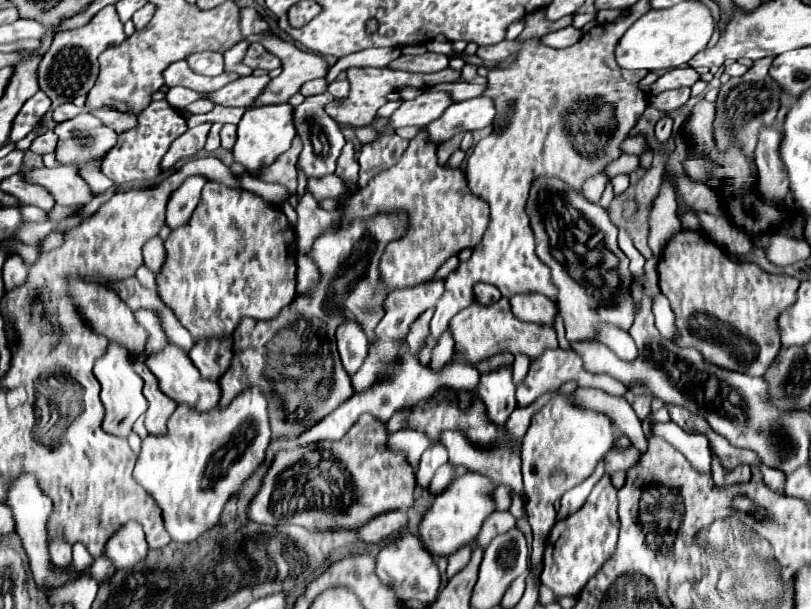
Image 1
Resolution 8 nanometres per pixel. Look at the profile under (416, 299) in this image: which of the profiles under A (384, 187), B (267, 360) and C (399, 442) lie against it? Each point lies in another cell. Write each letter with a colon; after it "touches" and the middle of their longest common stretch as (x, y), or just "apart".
A: touches (410, 286)
B: touches (380, 319)
C: apart

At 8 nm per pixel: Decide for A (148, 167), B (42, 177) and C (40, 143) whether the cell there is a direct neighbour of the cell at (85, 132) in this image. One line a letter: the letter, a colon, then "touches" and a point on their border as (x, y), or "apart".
A: touches (111, 148)
B: touches (69, 166)
C: touches (57, 140)

